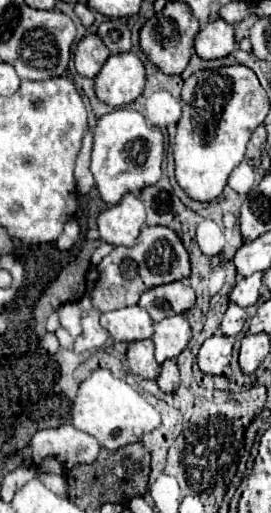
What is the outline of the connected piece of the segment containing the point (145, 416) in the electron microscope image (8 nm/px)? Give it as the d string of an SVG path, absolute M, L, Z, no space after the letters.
M98 369L80 383L72 407L72 425L96 437L102 447L116 451L128 443L140 441L144 433L156 429L160 425L160 413L124 379L114 377L108 369Z

